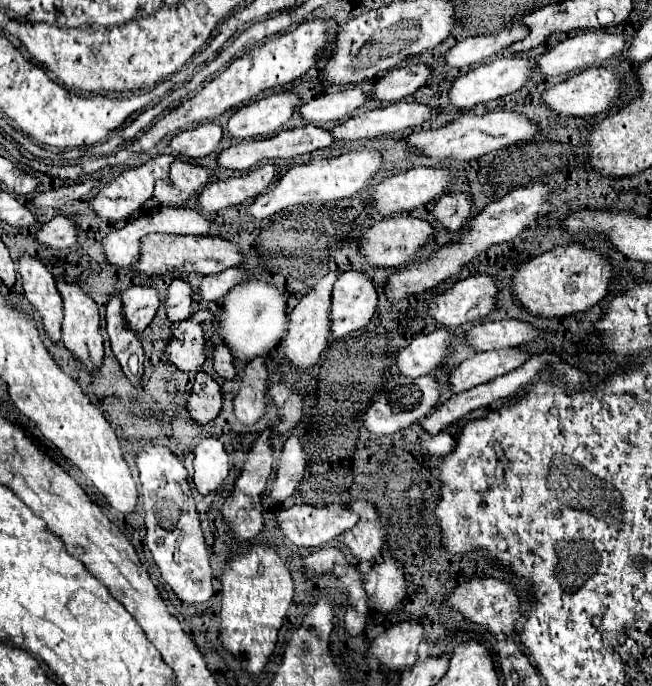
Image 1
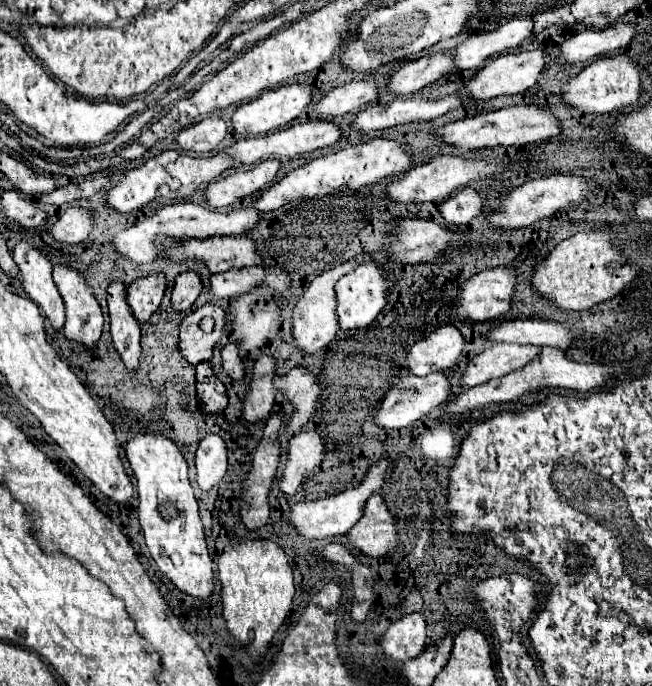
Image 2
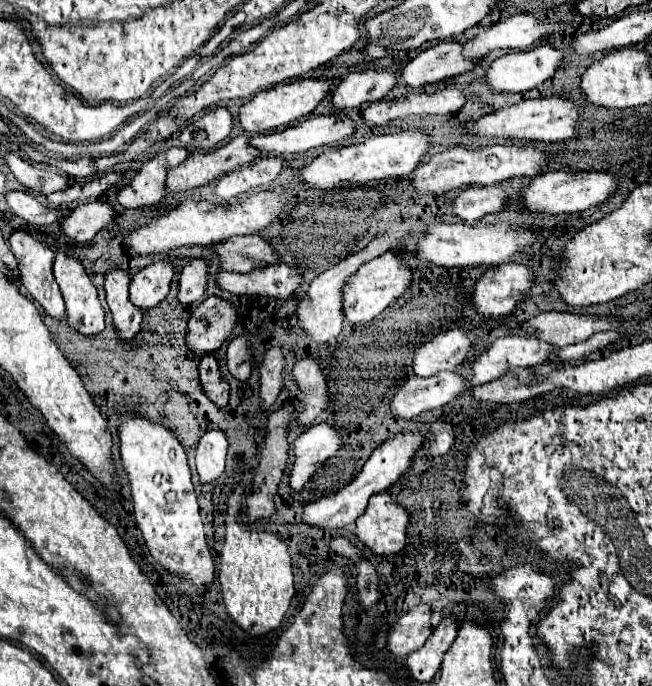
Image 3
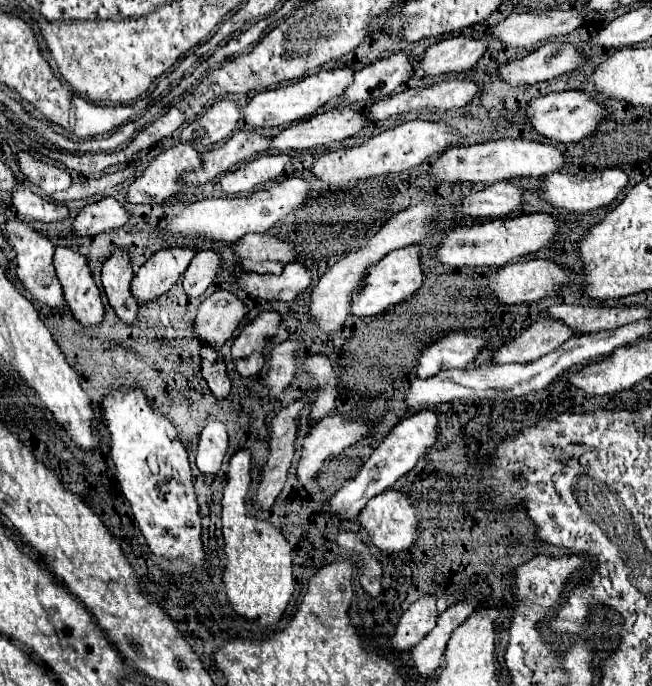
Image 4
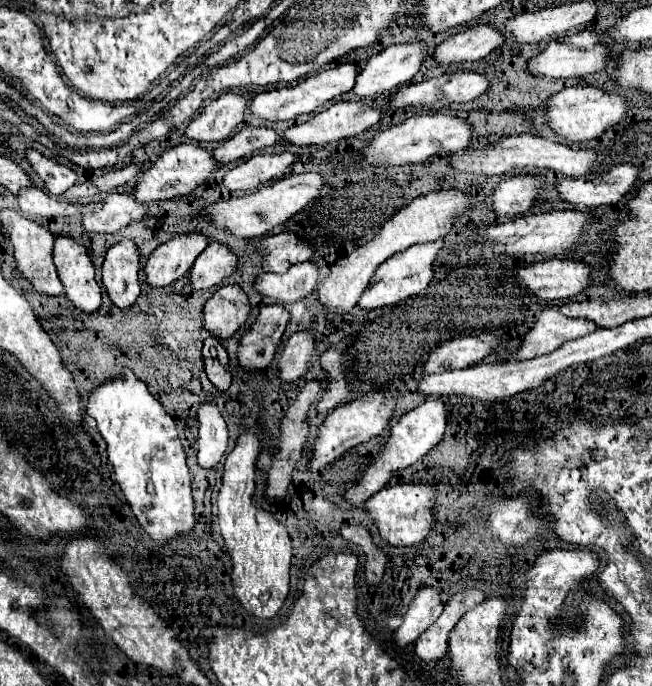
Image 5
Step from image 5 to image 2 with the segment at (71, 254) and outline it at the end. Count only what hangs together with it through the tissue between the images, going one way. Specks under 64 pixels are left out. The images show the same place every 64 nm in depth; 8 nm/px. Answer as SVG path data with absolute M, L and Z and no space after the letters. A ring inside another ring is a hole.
M54 266L54 282L66 304L66 324L62 328L64 336L94 352L104 324L98 300L84 282L82 274L68 266Z

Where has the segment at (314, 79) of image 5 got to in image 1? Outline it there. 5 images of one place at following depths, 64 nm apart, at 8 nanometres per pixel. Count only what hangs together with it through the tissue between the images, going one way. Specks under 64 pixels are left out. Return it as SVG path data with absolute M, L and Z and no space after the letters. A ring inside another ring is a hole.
M282 92L258 102L250 102L230 116L228 134L236 140L272 136L282 124L288 122L298 106L300 98L294 92Z

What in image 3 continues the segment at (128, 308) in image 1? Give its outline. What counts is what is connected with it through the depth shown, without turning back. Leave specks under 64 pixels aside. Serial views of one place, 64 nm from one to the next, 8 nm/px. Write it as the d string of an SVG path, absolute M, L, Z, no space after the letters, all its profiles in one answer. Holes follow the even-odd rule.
M158 260L156 264L150 264L144 270L136 272L130 280L130 302L142 312L148 312L150 308L158 306L170 290L172 276L174 276L172 260L168 262Z

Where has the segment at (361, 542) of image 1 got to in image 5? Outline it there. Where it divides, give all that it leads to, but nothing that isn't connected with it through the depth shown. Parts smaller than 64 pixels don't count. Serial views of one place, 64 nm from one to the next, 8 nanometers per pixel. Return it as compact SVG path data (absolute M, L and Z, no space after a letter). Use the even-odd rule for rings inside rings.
M392 484L366 502L380 538L390 546L412 546L424 540L432 528L432 486L428 484Z

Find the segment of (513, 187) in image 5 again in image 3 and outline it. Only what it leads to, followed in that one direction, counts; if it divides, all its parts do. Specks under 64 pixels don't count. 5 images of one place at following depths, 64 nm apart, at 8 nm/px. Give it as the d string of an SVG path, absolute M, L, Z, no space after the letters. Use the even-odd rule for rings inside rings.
M500 186L466 188L452 200L452 216L472 224L490 212L498 212L504 204L504 190Z

